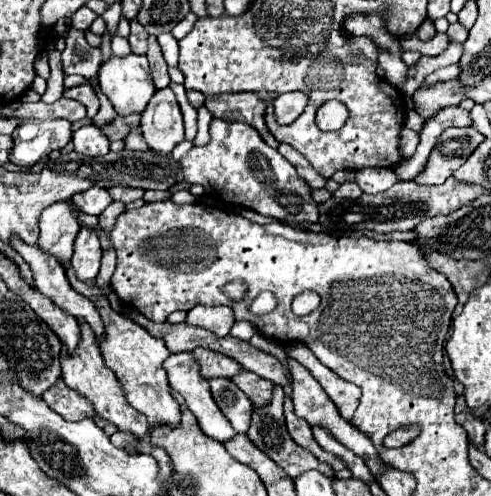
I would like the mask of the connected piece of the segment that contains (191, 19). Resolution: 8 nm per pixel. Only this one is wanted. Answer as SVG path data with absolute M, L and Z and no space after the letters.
M187 13L185 15L185 19L181 19L175 27L173 27L173 31L171 31L171 35L179 41L179 39L183 39L191 29L193 29L193 25L195 25L195 21L197 21L197 15L193 15L193 13Z

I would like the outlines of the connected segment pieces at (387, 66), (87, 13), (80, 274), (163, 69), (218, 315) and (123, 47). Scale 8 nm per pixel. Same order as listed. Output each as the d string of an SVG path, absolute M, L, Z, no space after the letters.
M379 51L379 65L385 69L385 79L395 85L397 89L401 89L401 85L407 81L409 77L409 67L403 63L401 57L397 57L395 53L387 53L387 51Z
M81 7L73 17L71 17L71 23L73 23L73 27L75 29L81 29L81 31L87 31L89 29L89 25L93 23L93 19L95 19L97 15L91 11L91 9L87 9L87 7Z
M81 227L75 239L75 255L71 259L75 277L79 281L93 281L101 267L101 255L103 255L103 249L99 245L97 235L91 229Z
M149 35L149 49L147 49L147 59L149 59L149 67L151 67L151 77L155 81L155 87L157 89L163 89L169 85L169 75L167 75L167 63L163 55L161 55L161 49L159 49L159 43L155 39L155 35Z
M197 305L187 313L187 323L203 327L219 337L225 337L229 335L235 323L235 315L233 315L233 309L227 305L215 305L215 307Z
M115 35L115 37L111 39L111 49L113 49L113 53L115 53L115 55L121 55L121 57L131 53L129 41L127 41L125 37L119 37L119 35Z

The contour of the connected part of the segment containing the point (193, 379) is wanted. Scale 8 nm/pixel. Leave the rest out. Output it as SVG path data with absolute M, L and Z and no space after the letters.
M173 353L165 363L163 363L167 375L169 375L169 385L185 399L185 405L187 409L197 417L197 423L201 427L201 431L219 441L219 443L225 443L229 441L231 437L235 437L235 429L231 429L231 423L225 419L225 415L219 411L219 407L215 405L213 397L211 397L211 391L209 391L209 385L207 385L207 379L203 379L199 375L199 363L193 359L191 353Z

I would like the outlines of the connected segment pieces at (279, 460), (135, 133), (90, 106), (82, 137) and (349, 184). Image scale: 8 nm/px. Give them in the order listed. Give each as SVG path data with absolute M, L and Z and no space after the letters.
M277 385L273 387L273 395L271 395L271 401L263 407L255 407L253 409L253 415L251 415L251 427L247 431L247 437L251 439L251 443L255 443L255 447L259 447L265 455L269 455L289 477L297 477L299 473L303 471L309 471L309 469L317 469L321 473L325 473L327 477L333 477L333 471L329 465L325 463L317 463L315 457L307 451L303 451L299 445L295 445L295 441L291 439L291 435L287 433L287 427L285 427L285 417L283 417L283 389Z
M139 127L129 129L129 135L123 139L123 143L125 143L125 149L131 149L131 151L149 151L149 145L143 141L143 133Z
M89 83L85 85L79 85L79 87L71 87L63 93L63 97L71 97L71 99L77 99L81 101L85 107L87 107L87 117L95 117L97 111L99 111L99 99L97 99L97 93L93 91L93 87Z
M81 127L73 133L75 151L87 157L107 155L109 153L109 139L97 127Z
M345 181L337 191L333 191L333 195L341 199L357 199L363 195L363 191L359 189L359 185L355 181Z

